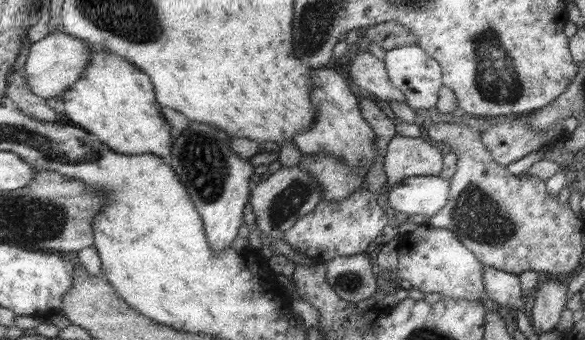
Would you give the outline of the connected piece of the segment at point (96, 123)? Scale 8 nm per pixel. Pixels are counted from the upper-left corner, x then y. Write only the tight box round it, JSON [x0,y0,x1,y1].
[62,48,171,161]

